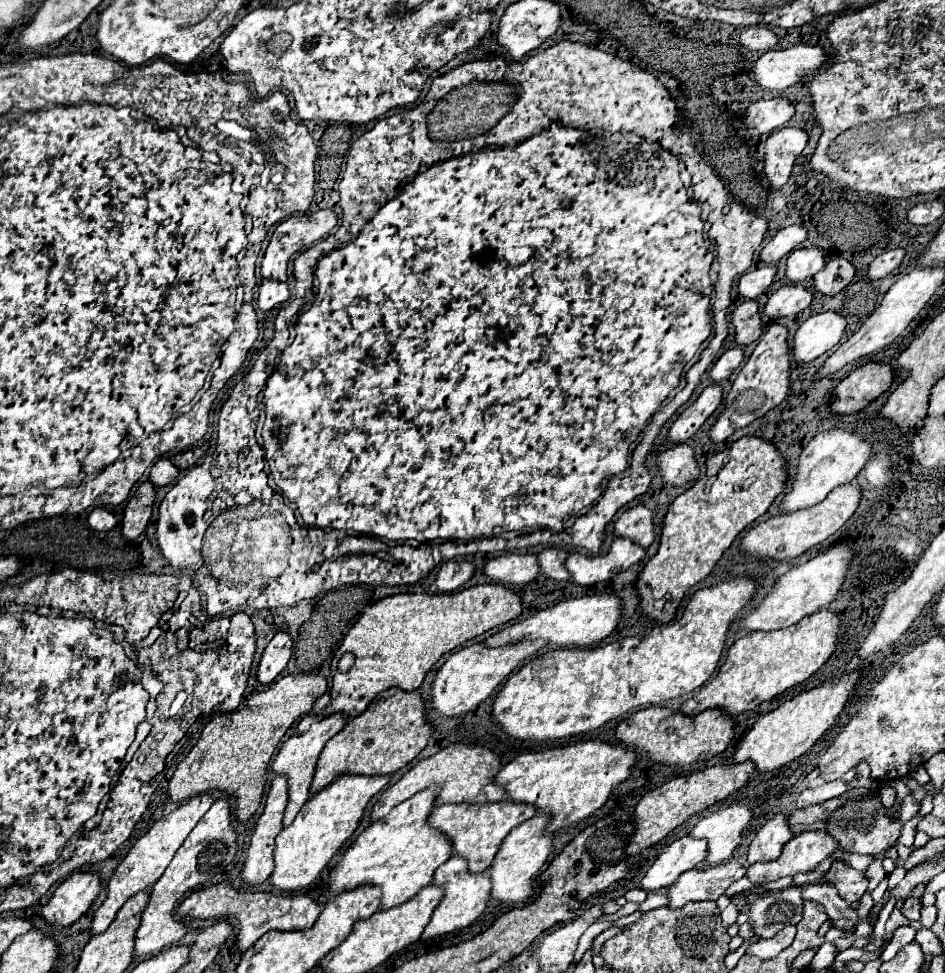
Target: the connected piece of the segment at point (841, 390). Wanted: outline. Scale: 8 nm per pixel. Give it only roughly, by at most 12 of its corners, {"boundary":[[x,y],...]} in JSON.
{"boundary":[[867,362],[835,388],[833,412],[851,414],[889,390],[893,368]]}

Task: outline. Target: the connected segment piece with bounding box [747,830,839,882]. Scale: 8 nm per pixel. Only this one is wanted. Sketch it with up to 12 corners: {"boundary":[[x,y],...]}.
{"boundary":[[821,830],[801,832],[777,860],[749,866],[751,882],[809,872],[839,848]]}

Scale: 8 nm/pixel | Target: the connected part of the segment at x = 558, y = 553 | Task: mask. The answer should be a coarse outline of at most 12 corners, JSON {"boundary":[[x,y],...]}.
{"boundary":[[545,548],[537,554],[541,574],[551,580],[571,580],[563,548]]}

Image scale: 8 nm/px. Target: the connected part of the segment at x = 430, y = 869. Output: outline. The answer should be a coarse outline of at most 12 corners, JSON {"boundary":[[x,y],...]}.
{"boundary":[[425,788],[365,828],[331,892],[375,884],[381,910],[431,884],[453,856],[427,824]]}

